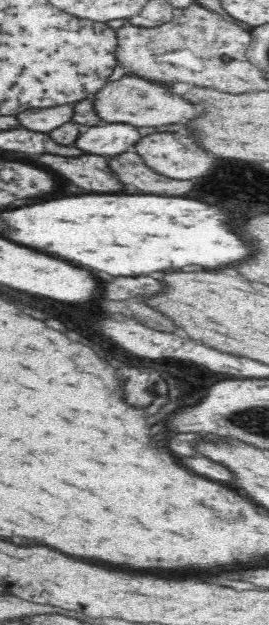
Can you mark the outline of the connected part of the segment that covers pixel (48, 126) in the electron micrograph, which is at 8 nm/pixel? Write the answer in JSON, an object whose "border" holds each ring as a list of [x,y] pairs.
{"border":[[[57,106],[57,108],[39,108],[39,110],[25,110],[17,116],[19,124],[35,130],[35,132],[51,132],[61,124],[69,122],[73,114],[71,106]]]}

